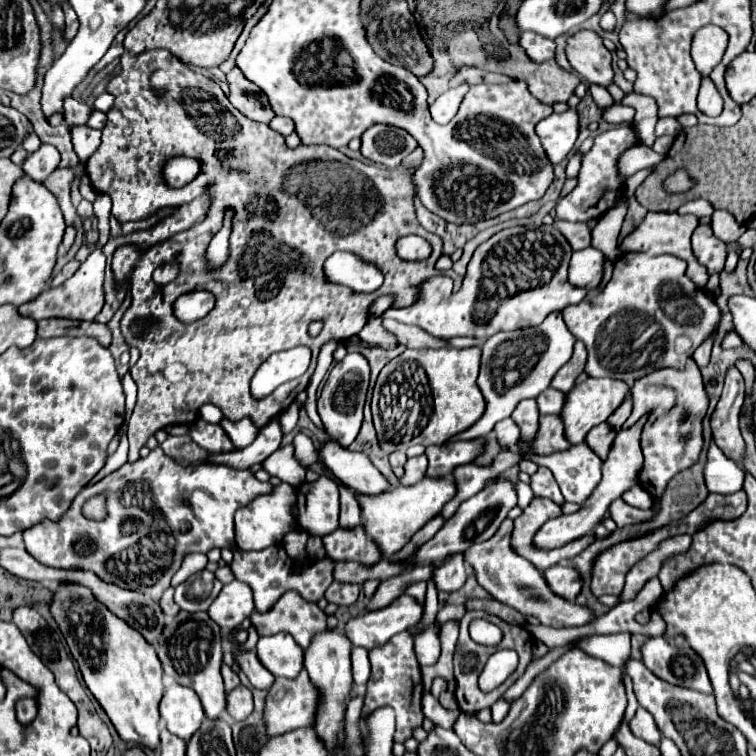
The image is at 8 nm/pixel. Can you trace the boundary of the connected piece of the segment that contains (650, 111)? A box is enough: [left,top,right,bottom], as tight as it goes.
[621,92,659,147]

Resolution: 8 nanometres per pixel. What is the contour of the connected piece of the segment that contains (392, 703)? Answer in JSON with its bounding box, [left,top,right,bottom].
[363,633,423,743]

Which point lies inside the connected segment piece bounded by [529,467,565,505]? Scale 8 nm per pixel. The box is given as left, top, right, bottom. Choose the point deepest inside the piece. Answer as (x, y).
(542, 482)

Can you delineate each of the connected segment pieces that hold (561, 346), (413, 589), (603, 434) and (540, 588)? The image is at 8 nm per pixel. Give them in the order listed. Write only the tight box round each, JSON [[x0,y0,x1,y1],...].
[[447,311,577,443],[407,583,427,603],[585,423,617,459],[463,519,593,627]]

